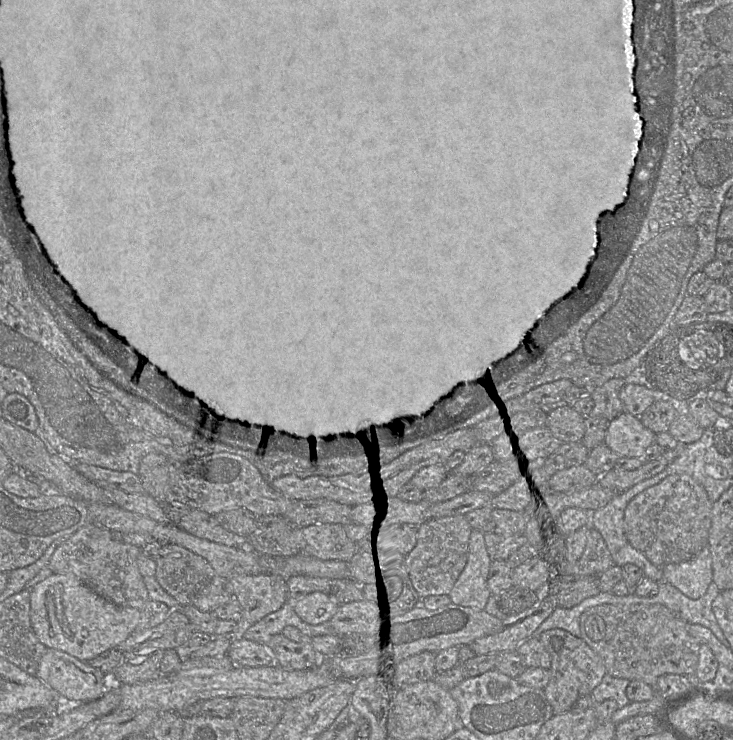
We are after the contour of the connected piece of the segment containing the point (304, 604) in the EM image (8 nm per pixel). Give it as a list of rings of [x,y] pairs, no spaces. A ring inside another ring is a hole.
[[[312,592],[294,601],[293,607],[305,623],[319,625],[330,621],[339,604],[325,593]]]

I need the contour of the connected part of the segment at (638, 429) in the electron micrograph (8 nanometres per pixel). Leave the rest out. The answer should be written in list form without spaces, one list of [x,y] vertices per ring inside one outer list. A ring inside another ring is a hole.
[[[623,411],[609,422],[604,444],[619,457],[641,459],[655,441],[656,434],[643,425],[639,416]]]

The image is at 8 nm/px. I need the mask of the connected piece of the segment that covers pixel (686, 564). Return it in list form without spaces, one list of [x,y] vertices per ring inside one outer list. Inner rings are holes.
[[[708,545],[694,558],[662,568],[663,580],[691,599],[703,596],[712,580],[712,559]]]

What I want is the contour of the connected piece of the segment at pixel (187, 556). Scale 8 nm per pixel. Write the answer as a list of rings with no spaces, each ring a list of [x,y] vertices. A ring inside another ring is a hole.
[[[162,544],[155,562],[157,582],[177,600],[180,607],[192,604],[195,596],[216,575],[207,560],[175,544]]]

